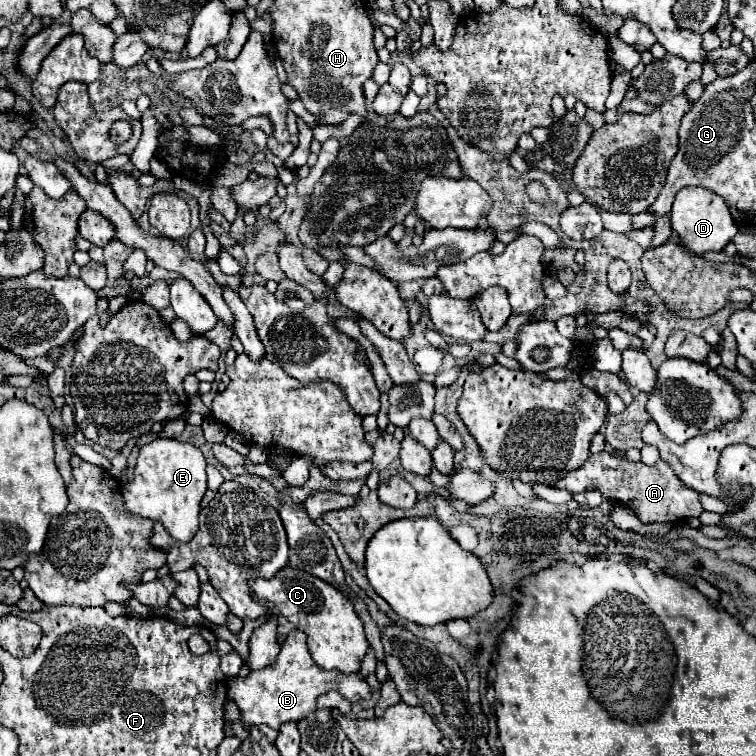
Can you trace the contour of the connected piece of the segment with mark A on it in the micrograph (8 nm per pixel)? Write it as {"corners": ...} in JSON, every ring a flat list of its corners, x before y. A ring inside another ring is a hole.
{"corners":[[608,452,590,454,588,460,578,470,568,472,564,478,556,480,554,488,564,488,570,494,598,490,604,496,604,500,628,506,644,524,652,524,652,522,678,524,692,516,698,518,702,512,698,508,700,504,698,492,694,488,688,488,664,460,658,460,654,466,646,466,642,462,634,464,634,462,620,460],[688,502,692,504,690,508,688,508]]}

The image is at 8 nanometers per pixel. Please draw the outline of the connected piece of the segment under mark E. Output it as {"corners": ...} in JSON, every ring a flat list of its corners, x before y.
{"corners":[[156,438,140,448,134,478,122,482,120,492,128,514,162,522,172,538,186,544,198,532,200,502,206,494,206,460,194,444]]}

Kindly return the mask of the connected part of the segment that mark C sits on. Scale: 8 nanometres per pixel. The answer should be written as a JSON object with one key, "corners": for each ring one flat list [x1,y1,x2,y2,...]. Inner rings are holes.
{"corners":[[288,566,276,572,270,580,250,578,248,586,260,600,272,602,282,616,286,616,298,630,306,634,310,656,320,668,348,674,360,670,360,662,368,650,368,640,352,602,338,588,304,570,294,570]]}

